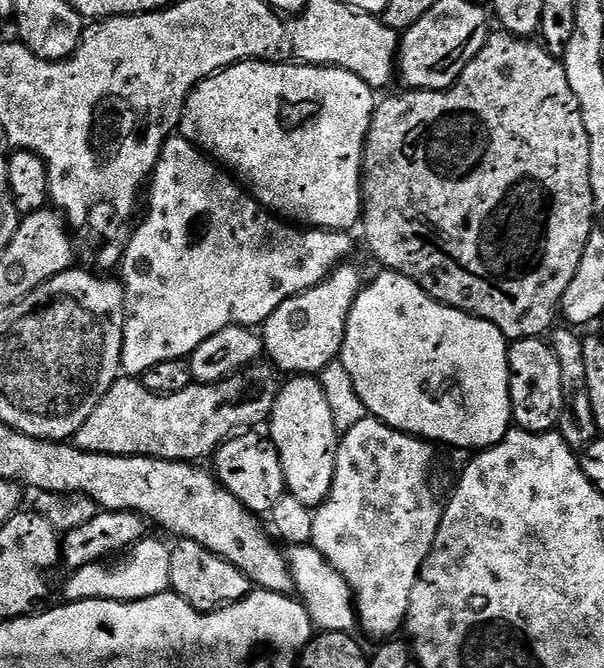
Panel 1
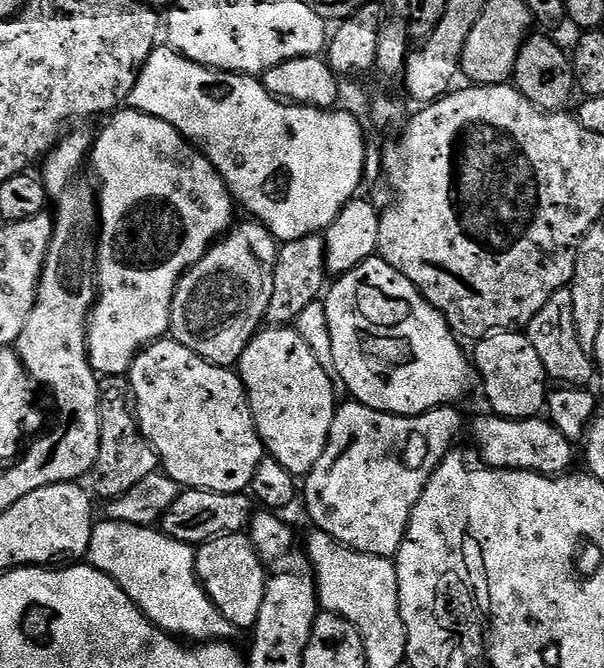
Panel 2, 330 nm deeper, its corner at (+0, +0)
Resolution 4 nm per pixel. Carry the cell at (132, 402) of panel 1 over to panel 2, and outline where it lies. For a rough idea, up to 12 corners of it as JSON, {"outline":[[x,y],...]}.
{"outline":[[317,234],[285,240],[267,323],[292,326],[325,291]]}

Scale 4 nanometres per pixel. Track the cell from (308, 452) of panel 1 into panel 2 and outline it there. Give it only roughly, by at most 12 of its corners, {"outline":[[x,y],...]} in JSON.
{"outline":[[268,326],[238,375],[267,455],[307,476],[338,407],[295,327]]}

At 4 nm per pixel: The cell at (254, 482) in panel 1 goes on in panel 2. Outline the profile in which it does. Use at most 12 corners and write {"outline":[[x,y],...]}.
{"outline":[[161,338],[126,373],[181,489],[244,492],[266,449],[232,368]]}

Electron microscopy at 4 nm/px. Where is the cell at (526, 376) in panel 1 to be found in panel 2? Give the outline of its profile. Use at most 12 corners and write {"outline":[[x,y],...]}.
{"outline":[[520,330],[475,341],[474,372],[493,413],[531,420],[550,381]]}

